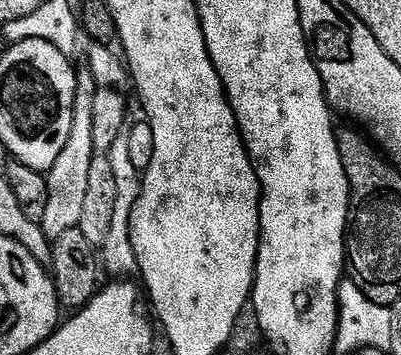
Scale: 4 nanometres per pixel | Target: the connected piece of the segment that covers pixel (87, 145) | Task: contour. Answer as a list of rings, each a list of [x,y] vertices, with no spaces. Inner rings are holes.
[[[91,71],[77,72],[70,139],[66,143],[62,155],[58,155],[58,159],[54,159],[54,167],[46,174],[48,198],[46,199],[46,215],[42,222],[42,228],[50,239],[55,239],[66,231],[80,227],[82,207],[86,204],[86,191],[90,184],[90,167],[92,160],[98,156],[94,147],[94,99],[97,88]]]

